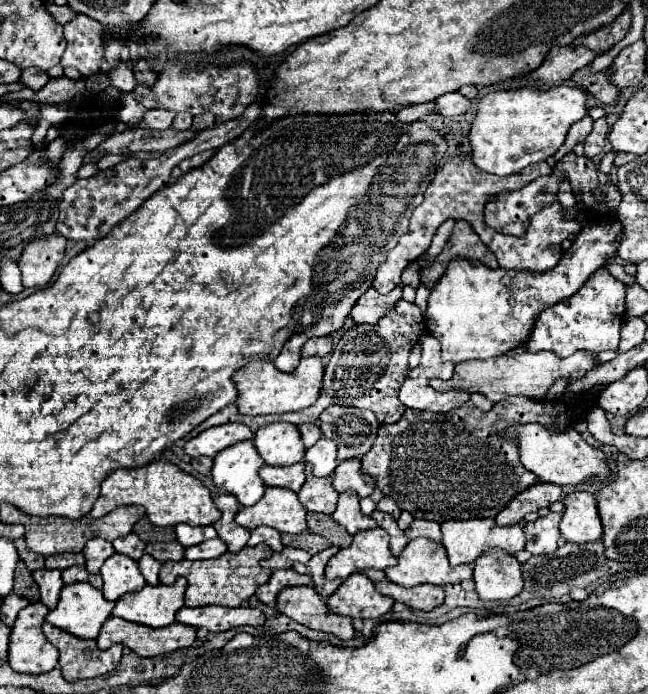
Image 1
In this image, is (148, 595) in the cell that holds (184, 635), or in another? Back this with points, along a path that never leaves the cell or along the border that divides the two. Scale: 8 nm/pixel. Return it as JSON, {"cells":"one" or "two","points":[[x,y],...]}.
{"cells":"two","points":[[112,615],[123,620],[136,622],[137,624],[145,624],[145,626],[150,626],[151,628],[164,628],[169,624],[174,624],[176,621]]}

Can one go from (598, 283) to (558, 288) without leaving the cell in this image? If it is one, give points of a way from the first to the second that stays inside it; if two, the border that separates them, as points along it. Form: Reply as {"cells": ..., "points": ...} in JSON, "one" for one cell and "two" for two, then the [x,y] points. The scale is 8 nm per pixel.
{"cells":"two","points":[[544,312],[547,311],[547,308],[555,307],[555,304],[571,298],[573,294],[582,290],[591,274],[594,274],[600,267],[605,265]]}

